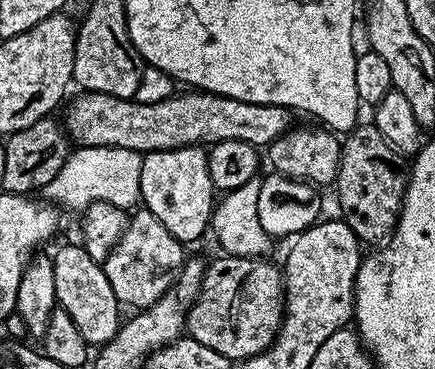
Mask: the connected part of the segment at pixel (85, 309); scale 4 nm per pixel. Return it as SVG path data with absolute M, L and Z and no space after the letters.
M76 241L54 251L52 264L54 293L59 310L70 313L70 321L74 321L85 343L89 345L109 343L116 336L116 330L120 328L122 305L116 300L114 289L110 289L110 281L106 281L102 264L94 261L94 257L90 257L84 246Z

